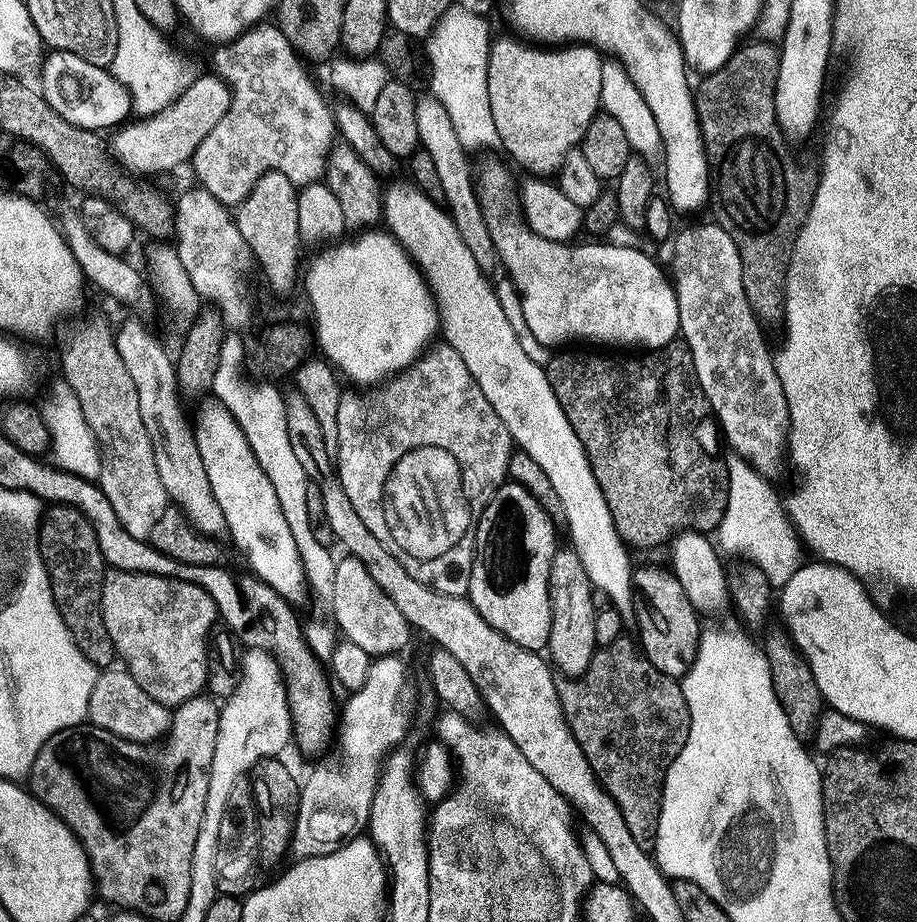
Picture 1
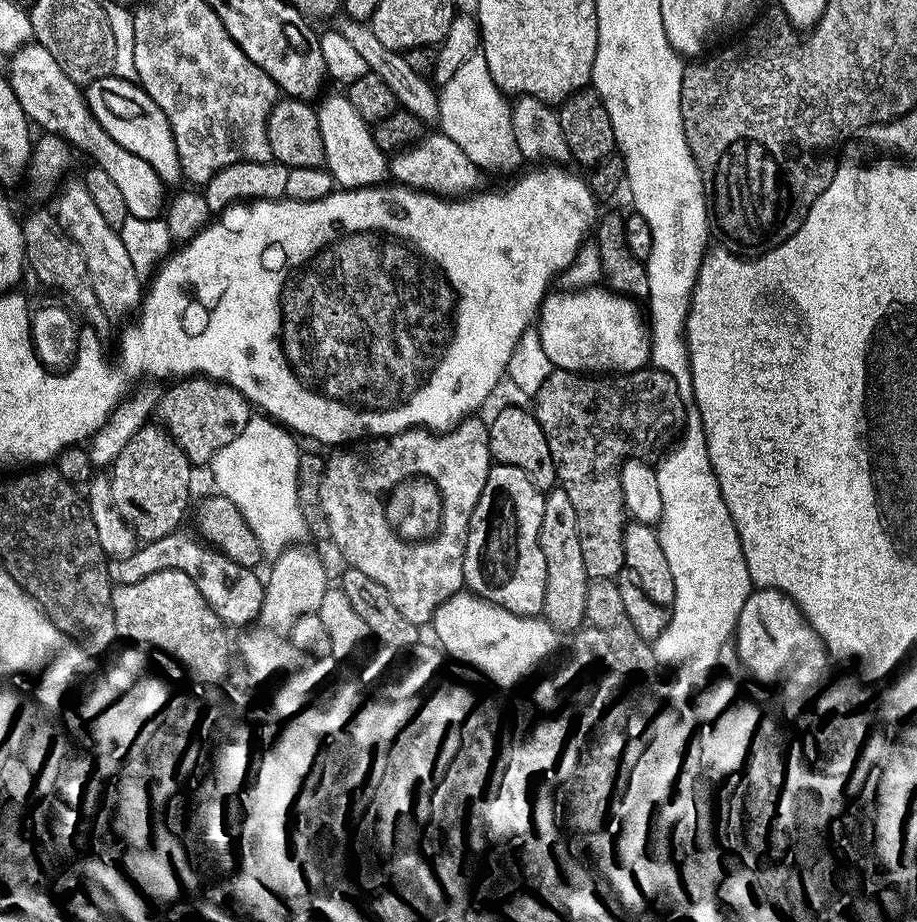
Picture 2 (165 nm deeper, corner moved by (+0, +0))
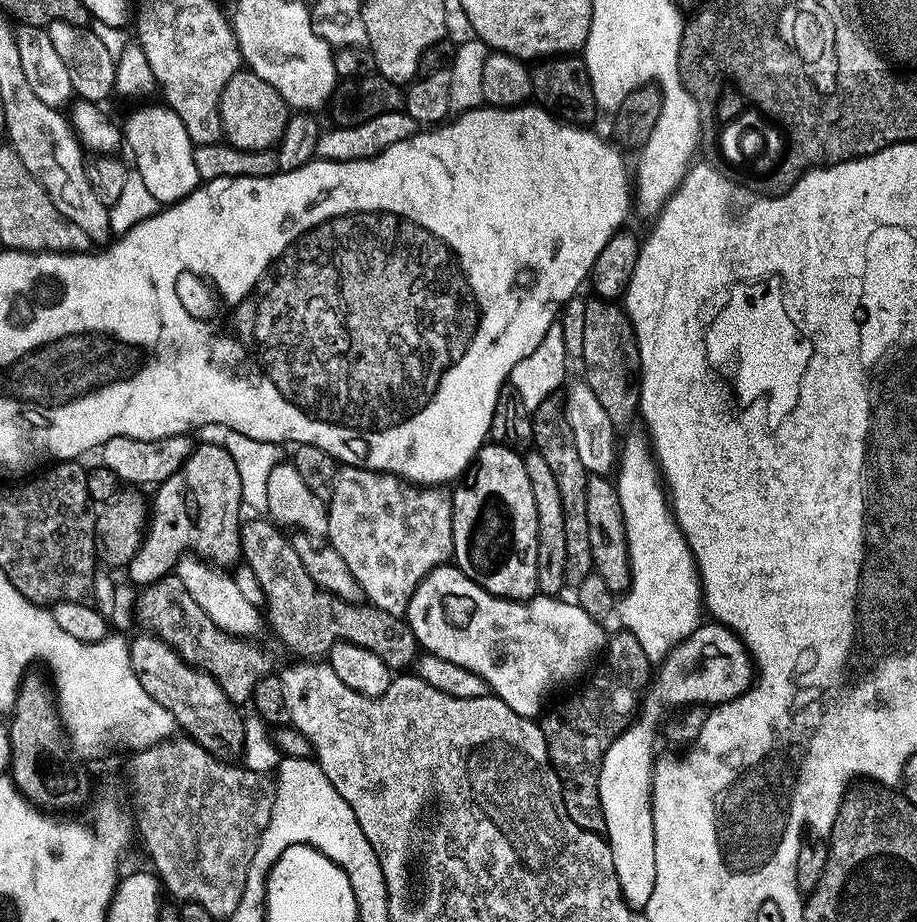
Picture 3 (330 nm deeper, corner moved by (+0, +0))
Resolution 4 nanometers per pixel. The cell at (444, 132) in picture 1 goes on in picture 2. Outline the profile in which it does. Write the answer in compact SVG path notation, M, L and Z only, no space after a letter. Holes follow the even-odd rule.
M347 14L341 15L341 17L341 20L334 24L335 31L340 32L344 38L350 38L350 42L354 42L354 50L358 50L358 54L362 54L362 58L366 58L368 71L376 72L378 78L382 78L382 82L386 82L386 86L390 86L397 105L417 116L419 120L424 121L425 125L435 125L440 118L440 98L437 85L429 77L417 74L406 62L404 52L390 50L390 46L386 46L379 40L378 34L374 34L371 23L354 20Z

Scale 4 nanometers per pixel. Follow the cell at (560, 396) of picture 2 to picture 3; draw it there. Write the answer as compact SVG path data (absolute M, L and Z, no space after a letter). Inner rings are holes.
M552 398L547 399L531 413L531 443L535 451L540 452L542 458L546 458L546 463L549 464L555 480L558 481L558 491L562 494L562 510L566 518L566 578L564 583L574 586L594 571L590 554L590 538L586 530L586 490L584 489L586 473L578 458L578 450L572 441L572 433L569 432L563 419L558 418L558 404L554 401L555 399Z

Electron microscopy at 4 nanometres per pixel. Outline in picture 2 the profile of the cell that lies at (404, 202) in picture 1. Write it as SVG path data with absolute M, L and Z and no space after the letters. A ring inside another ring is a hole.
M347 95L328 96L316 108L316 117L318 118L318 126L322 134L322 142L324 146L324 164L328 173L332 175L333 181L341 189L345 188L368 188L371 186L380 186L385 183L384 175L387 177L390 172L390 160L386 155L385 149L377 144L373 129L370 127L369 121L362 118L362 114L358 114L358 110L354 110L354 106L350 106Z

